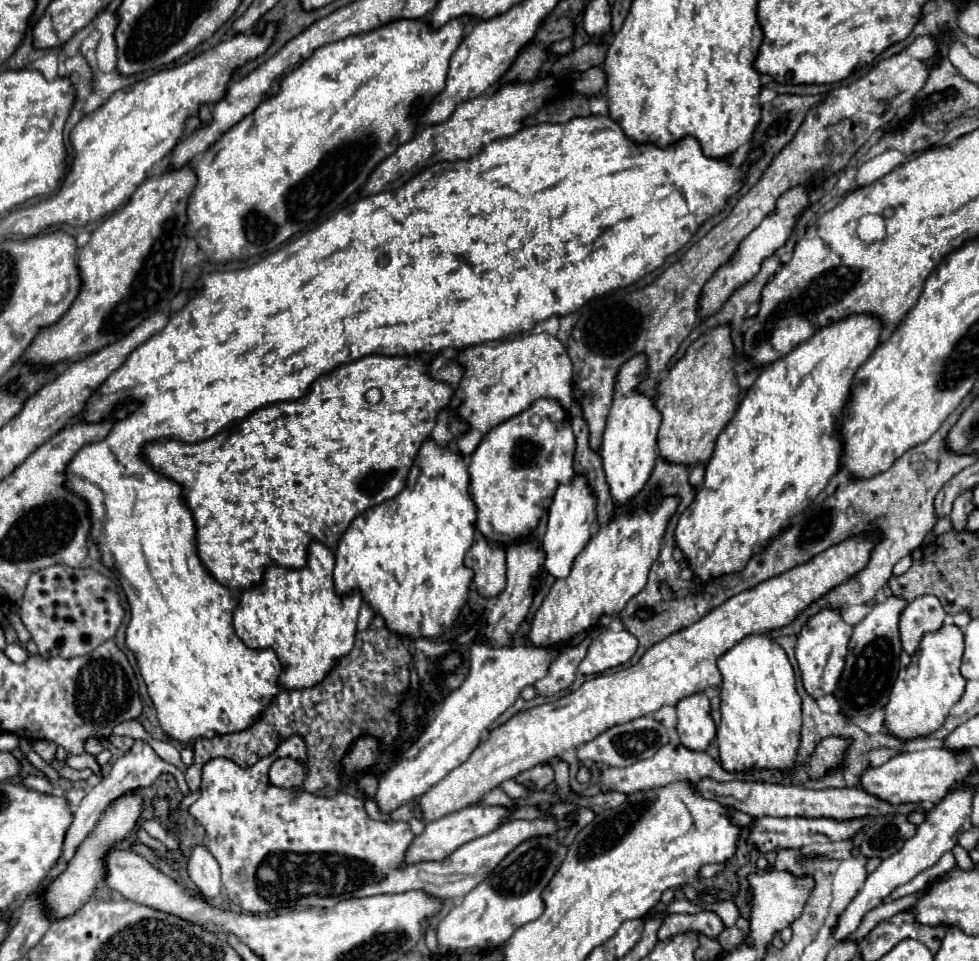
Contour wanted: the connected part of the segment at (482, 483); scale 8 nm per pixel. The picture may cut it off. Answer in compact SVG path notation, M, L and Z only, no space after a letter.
M538 399L526 411L514 415L512 419L496 425L476 447L468 473L470 473L470 495L478 509L476 529L490 541L510 545L524 535L530 535L542 513L550 507L554 491L560 483L568 483L574 477L572 457L574 457L574 435L568 411L556 399Z

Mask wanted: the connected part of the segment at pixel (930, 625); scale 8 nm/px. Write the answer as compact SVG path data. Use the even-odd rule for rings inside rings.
M934 595L916 597L900 615L900 639L908 655L914 655L920 639L928 631L936 631L946 619L946 611Z

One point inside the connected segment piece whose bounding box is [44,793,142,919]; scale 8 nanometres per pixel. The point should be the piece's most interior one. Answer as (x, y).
(66, 894)

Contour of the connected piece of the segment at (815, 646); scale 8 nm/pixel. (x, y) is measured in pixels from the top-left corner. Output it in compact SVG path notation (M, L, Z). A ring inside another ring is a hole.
M834 607L818 611L802 627L802 631L798 635L798 643L796 643L796 659L798 659L798 667L802 671L804 689L814 699L820 699L820 697L836 691L840 675L844 671L852 631L854 631L854 627L848 625L846 621L842 621L842 611L834 609Z

